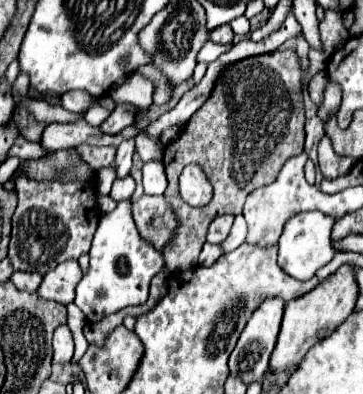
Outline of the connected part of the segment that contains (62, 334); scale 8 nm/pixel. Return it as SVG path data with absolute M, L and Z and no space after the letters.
M58 326L54 332L54 362L68 364L74 356L74 340L68 326Z

